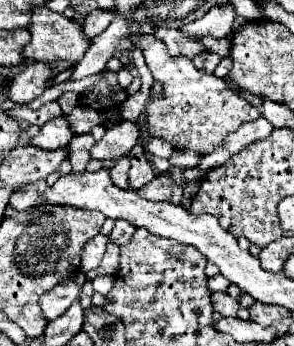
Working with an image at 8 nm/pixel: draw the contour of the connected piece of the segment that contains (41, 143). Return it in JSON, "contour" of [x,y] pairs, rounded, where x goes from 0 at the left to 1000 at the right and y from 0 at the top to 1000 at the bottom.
{"contour":[[[190,338],[190,344],[163,350],[156,361],[143,361],[129,390],[116,390],[102,402],[102,413],[116,425],[150,425],[156,436],[184,436],[184,431],[224,425],[238,402],[245,402],[245,379],[238,379],[224,344],[218,338]]]}

